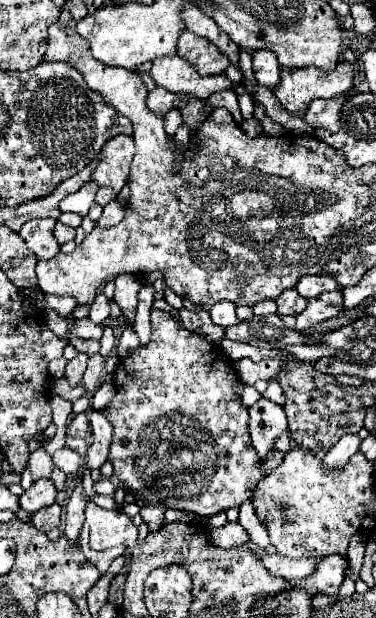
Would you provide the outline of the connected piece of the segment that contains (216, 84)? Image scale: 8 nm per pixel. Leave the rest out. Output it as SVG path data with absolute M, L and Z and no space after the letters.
M180 56L154 60L150 68L150 76L156 82L156 86L168 88L170 92L192 94L202 100L210 98L214 92L234 88L234 84L224 72L212 76L200 76L196 66Z

